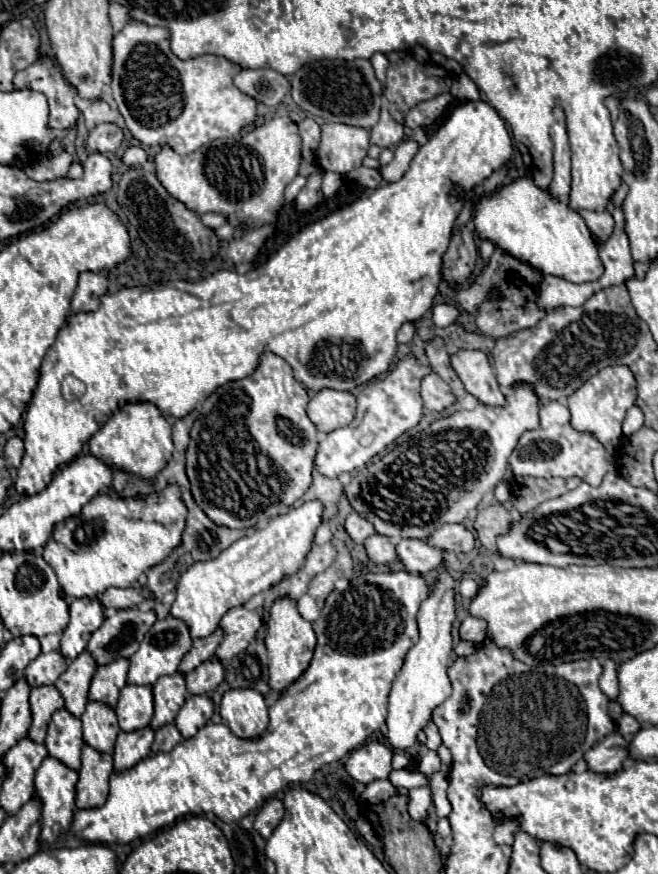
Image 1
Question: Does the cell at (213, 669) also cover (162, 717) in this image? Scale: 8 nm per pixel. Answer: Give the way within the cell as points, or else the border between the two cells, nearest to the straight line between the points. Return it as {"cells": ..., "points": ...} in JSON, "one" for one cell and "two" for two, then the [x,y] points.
{"cells":"two","points":[[185,674],[188,694]]}

